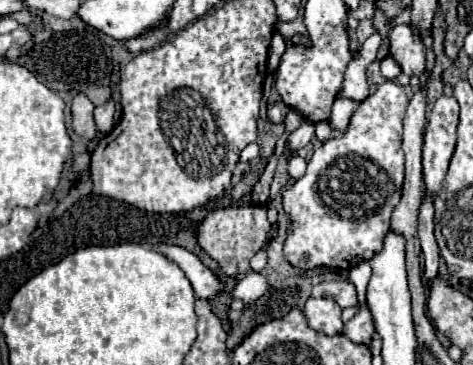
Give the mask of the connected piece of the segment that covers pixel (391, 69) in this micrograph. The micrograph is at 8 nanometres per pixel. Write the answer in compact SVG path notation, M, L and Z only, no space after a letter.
M386 56L386 58L382 58L382 60L380 60L380 72L382 72L382 76L384 76L384 78L394 80L394 78L400 74L400 66L394 62L394 58Z

